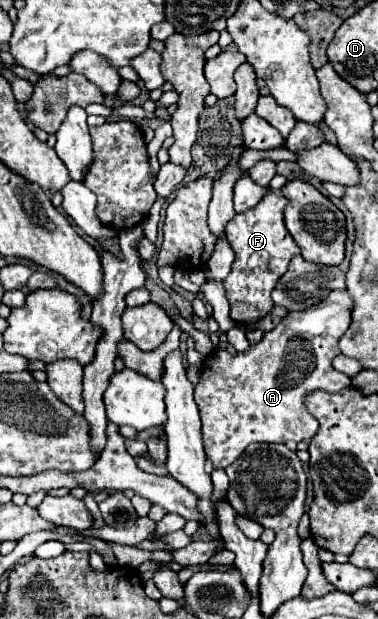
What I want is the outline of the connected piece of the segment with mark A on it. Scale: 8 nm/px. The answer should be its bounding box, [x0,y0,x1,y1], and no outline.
[194,291,352,469]

